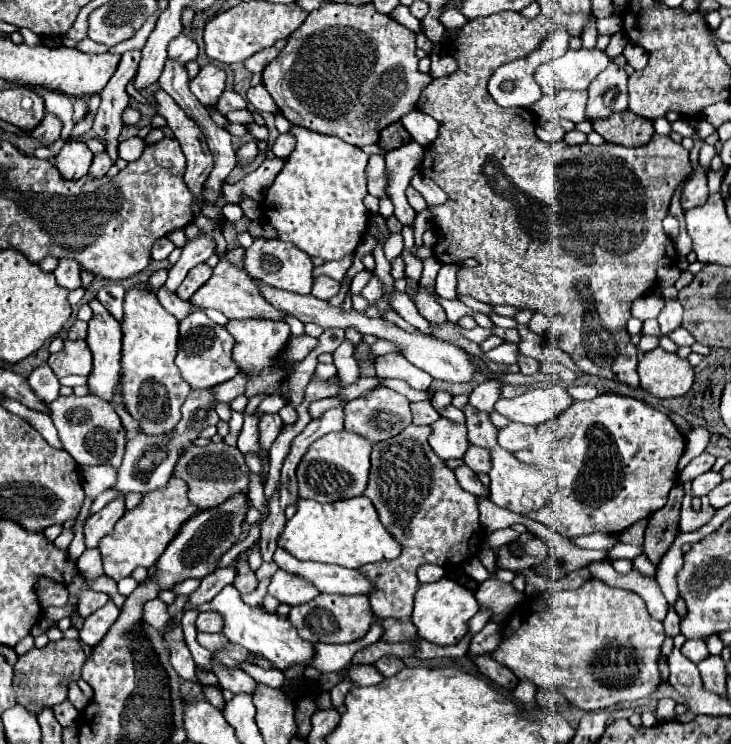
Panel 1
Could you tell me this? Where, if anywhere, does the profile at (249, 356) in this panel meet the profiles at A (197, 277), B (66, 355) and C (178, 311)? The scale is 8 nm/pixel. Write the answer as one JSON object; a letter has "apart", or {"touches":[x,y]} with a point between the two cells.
{"A":"apart","B":"apart","C":"apart"}

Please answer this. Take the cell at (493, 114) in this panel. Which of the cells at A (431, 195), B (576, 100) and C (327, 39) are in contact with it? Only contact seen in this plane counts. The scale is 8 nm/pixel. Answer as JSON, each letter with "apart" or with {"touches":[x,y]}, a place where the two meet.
{"A":{"touches":[436,185]},"B":"apart","C":{"touches":[422,91]}}

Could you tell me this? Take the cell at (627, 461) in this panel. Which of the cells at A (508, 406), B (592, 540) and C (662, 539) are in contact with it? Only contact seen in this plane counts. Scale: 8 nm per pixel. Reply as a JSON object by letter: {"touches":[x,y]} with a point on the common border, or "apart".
{"A":{"touches":[558,415]},"B":{"touches":[593,533]},"C":{"touches":[666,500]}}

